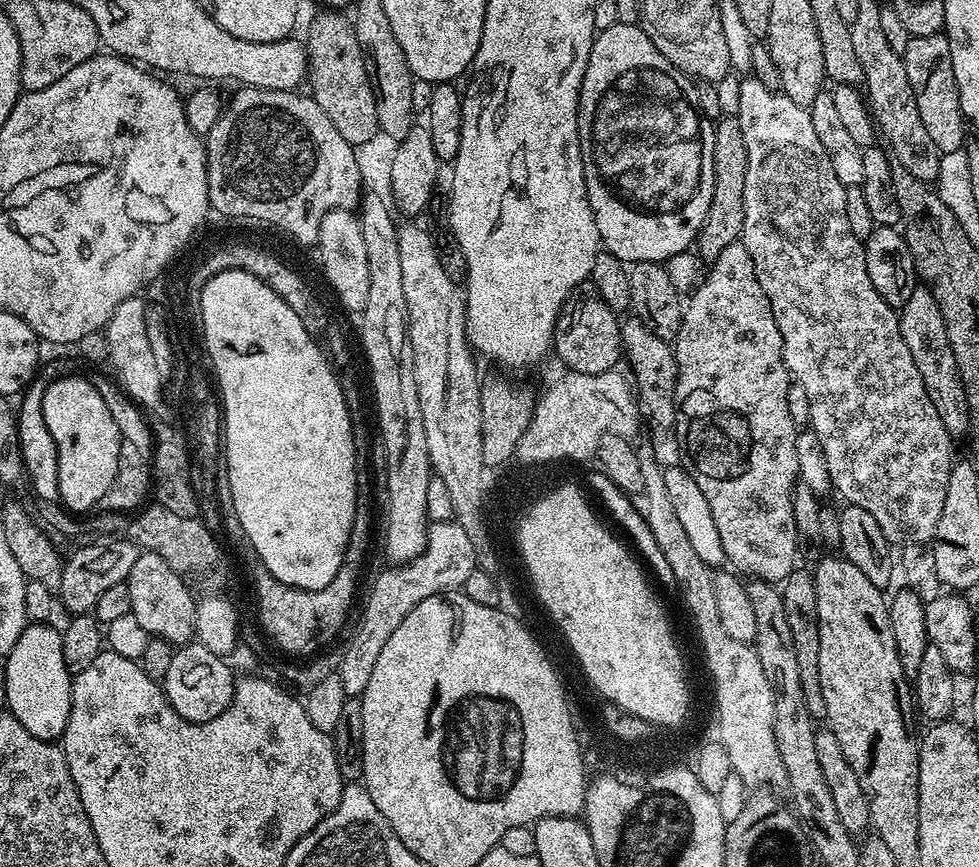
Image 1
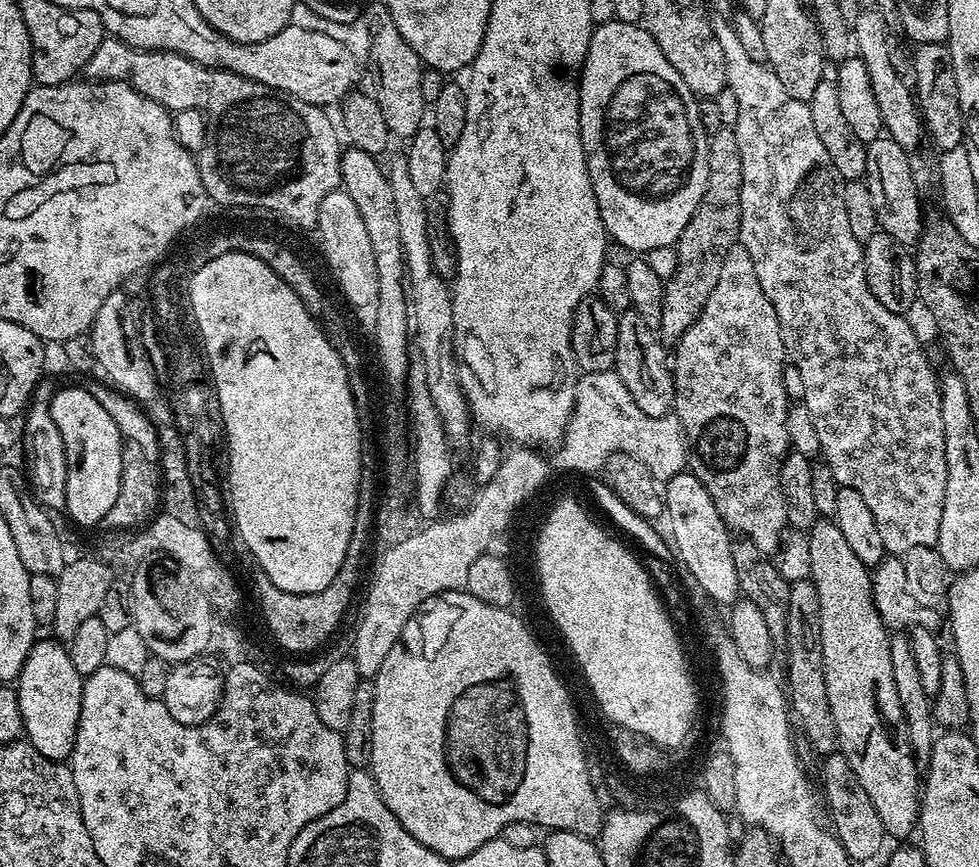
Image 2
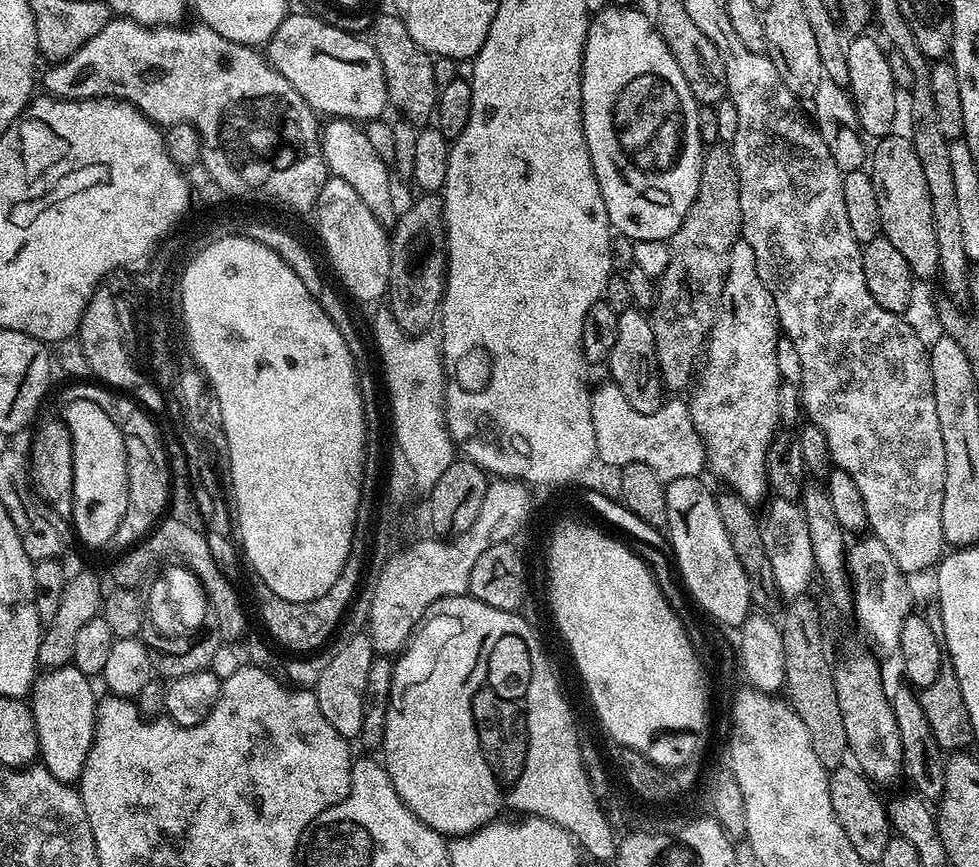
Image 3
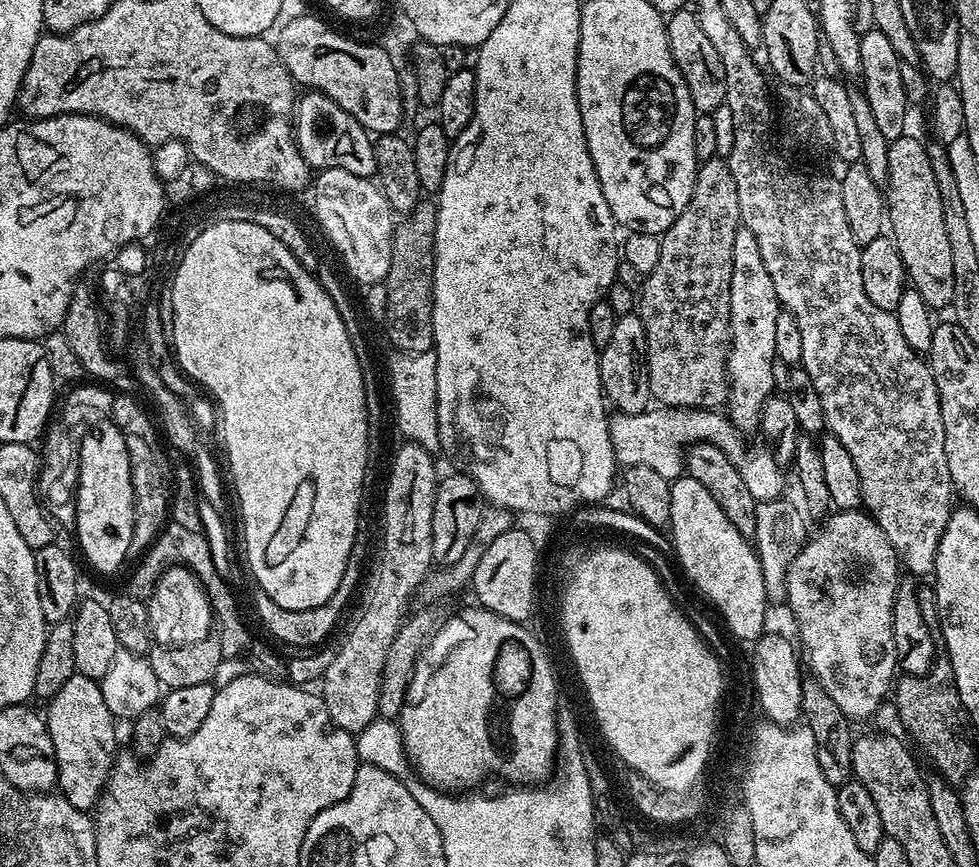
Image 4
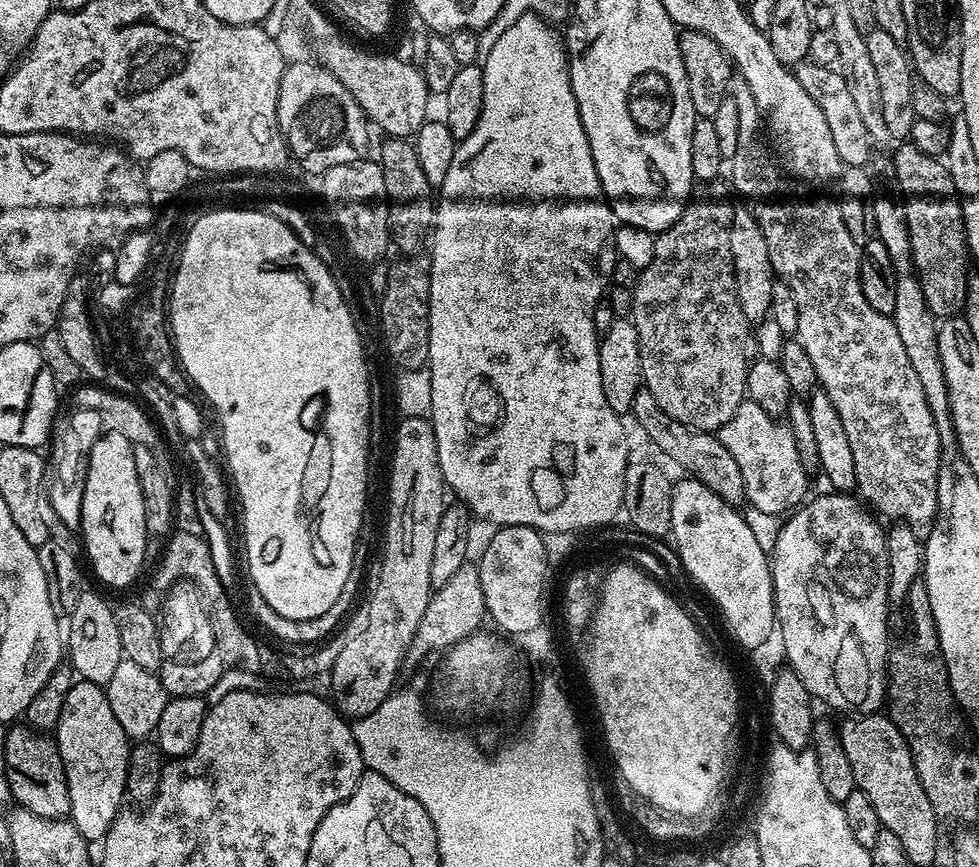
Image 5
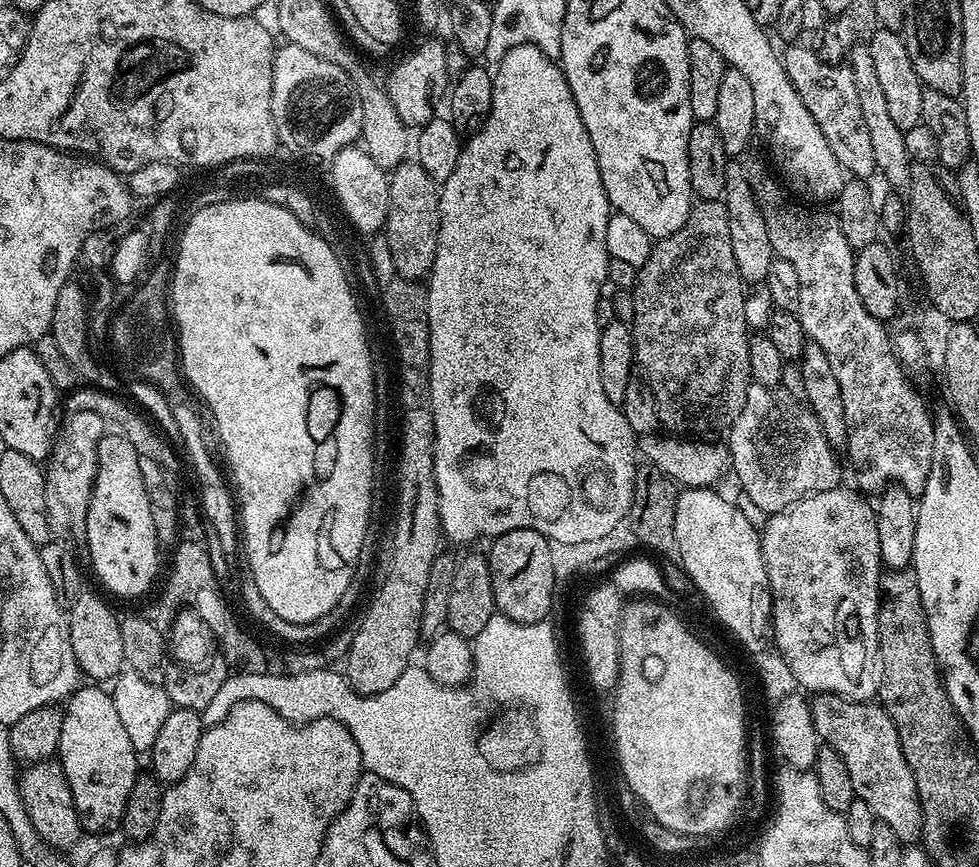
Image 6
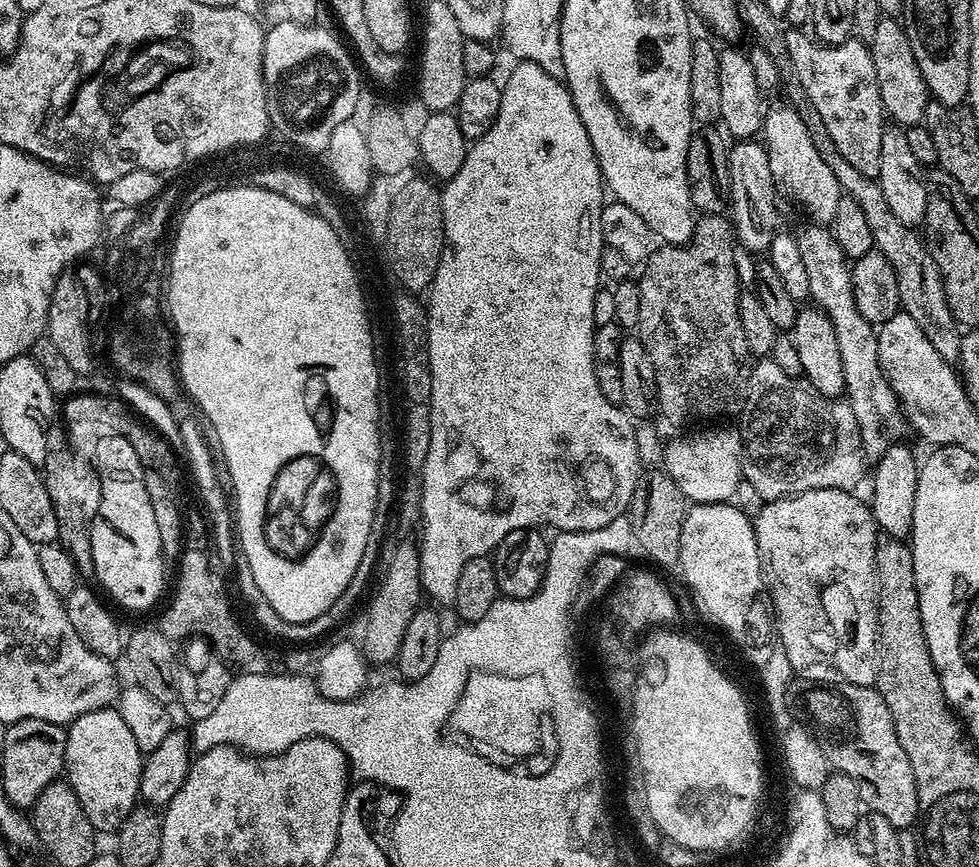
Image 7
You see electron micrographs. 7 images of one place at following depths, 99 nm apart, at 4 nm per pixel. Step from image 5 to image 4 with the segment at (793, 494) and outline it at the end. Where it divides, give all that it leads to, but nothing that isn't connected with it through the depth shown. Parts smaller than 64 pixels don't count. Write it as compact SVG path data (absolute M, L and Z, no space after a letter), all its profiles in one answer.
M656 406L638 414L616 412L608 417L608 429L614 454L621 465L650 466L650 470L662 474L662 478L671 482L677 480L685 471L686 449L689 446L713 444L728 455L730 462L734 462L738 474L742 474L750 494L754 494L757 501L776 500L785 495L785 469L773 458L767 447L747 448L744 445L745 437L740 429L732 425L723 411Z

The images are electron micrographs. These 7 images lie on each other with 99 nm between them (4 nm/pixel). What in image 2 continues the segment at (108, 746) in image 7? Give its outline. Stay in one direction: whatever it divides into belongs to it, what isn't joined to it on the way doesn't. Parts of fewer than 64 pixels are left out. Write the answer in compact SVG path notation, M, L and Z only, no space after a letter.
M55 638L47 639L37 639L32 645L20 675L14 681L14 687L28 743L38 750L38 754L64 762L74 750L85 677L74 670L74 662L70 662L67 647Z

